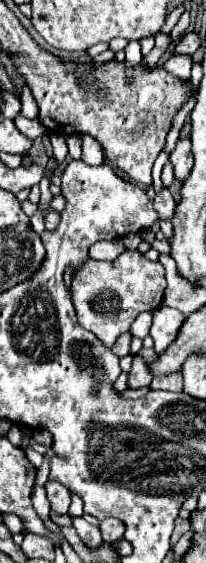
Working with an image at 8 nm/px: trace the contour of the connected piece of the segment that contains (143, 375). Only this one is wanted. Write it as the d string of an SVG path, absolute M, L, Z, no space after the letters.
M139 355L133 357L133 367L129 371L129 387L131 389L139 389L139 387L147 387L153 381L153 373L149 373L147 361Z

